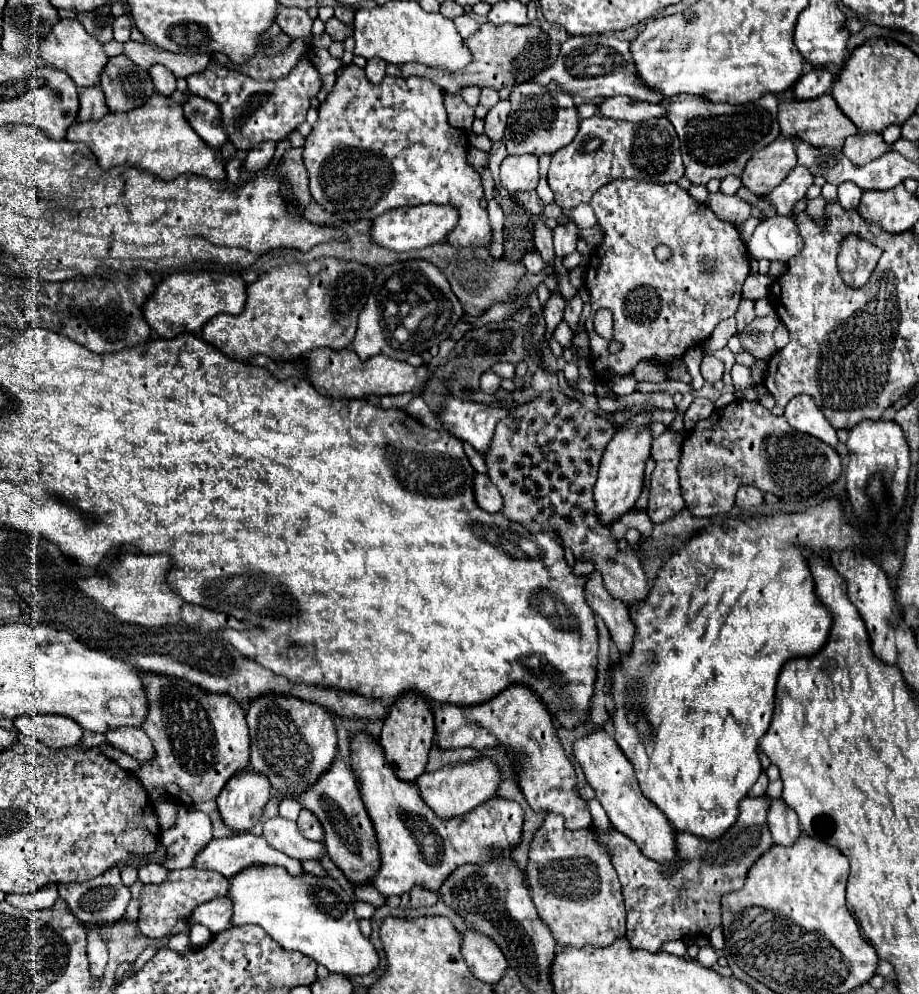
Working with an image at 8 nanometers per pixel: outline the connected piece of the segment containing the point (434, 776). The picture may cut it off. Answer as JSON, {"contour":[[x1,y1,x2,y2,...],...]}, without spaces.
{"contour":[[480,757,474,761,466,761,466,763,444,765,442,769,434,773,424,773,416,779,416,783,420,787,422,799,438,817,454,817,454,815,466,815,474,807,494,797,498,787,502,785,502,769,494,759]]}

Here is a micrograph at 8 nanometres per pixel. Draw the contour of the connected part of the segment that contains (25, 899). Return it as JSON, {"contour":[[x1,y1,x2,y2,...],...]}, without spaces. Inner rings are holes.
{"contour":[[48,885,48,887,42,887,34,893,26,893,26,895,8,895,6,901,18,909,26,909,26,911,40,911,40,909,46,909,50,907,58,897,58,891,56,891,56,885]]}

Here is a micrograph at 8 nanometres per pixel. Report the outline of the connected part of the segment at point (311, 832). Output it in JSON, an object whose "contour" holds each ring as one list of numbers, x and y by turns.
{"contour":[[302,809,300,811,300,817,298,817,298,829,300,829,300,833,306,837,306,839,310,839,310,841,324,841,324,831,322,831,322,825,320,825,320,821,308,811,308,809]]}

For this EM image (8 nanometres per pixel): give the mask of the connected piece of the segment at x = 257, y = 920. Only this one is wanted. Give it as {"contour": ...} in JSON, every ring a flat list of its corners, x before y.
{"contour":[[252,865,238,873,238,877,230,879,228,893,232,901,232,927,238,925,260,925,276,943,280,943,288,951,300,951,312,957,316,963,326,965,330,973,344,975,366,975,374,971,378,965,378,955,372,943,360,933,358,921,352,911,352,897,346,889,342,889,332,877,316,877,310,873,302,873,302,877,290,877,286,869,278,869,276,865]]}

